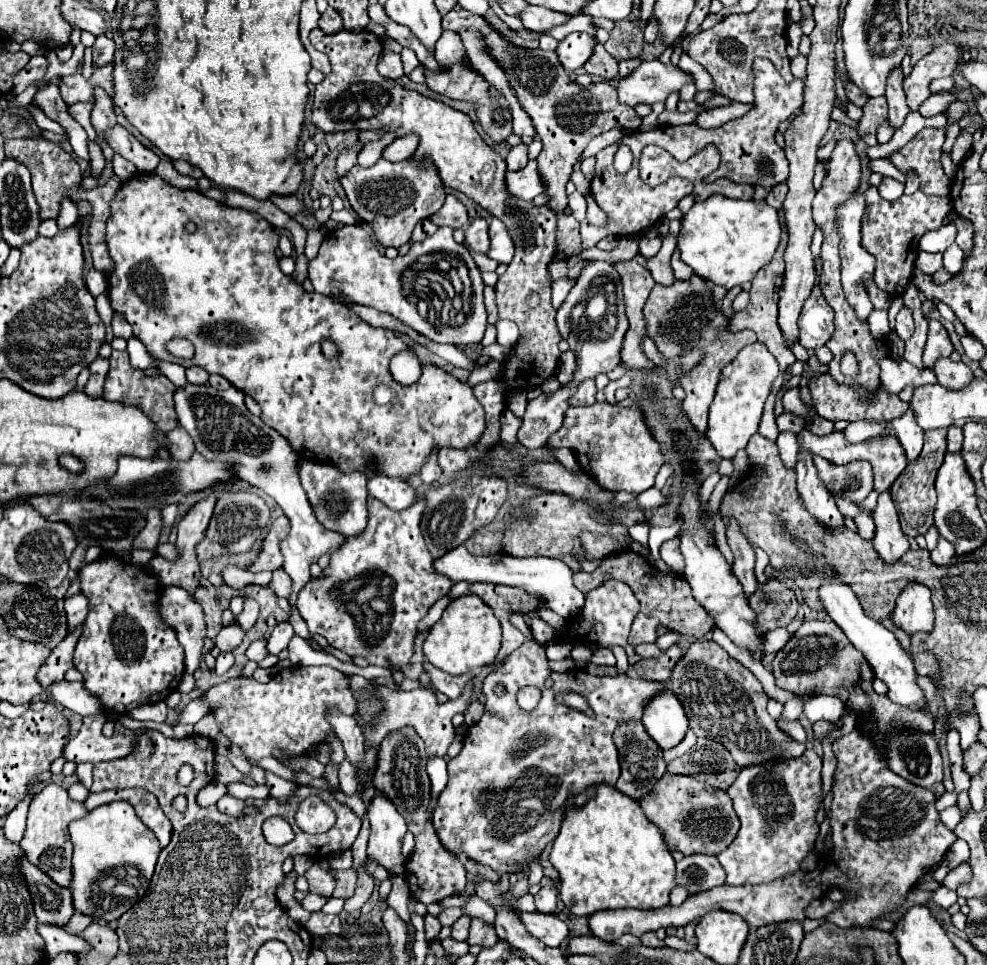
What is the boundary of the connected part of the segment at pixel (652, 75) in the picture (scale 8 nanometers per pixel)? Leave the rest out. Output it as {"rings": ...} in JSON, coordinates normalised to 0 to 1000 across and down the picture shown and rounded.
{"rings":[[[668,61],[653,63],[639,78],[627,84],[627,107],[637,111],[645,111],[649,107],[662,109],[666,105],[674,105],[678,96],[688,94],[698,84],[698,76],[680,65],[672,67]]]}

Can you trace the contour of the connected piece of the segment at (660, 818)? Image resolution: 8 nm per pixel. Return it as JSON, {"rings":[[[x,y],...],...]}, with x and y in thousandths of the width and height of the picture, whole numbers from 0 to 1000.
{"rings":[[[676,801],[672,807],[666,809],[662,824],[653,826],[656,828],[649,828],[647,834],[656,849],[672,861],[680,882],[690,882],[692,886],[728,886],[733,880],[741,876],[749,861],[749,849],[743,840],[743,832],[737,826],[737,822],[708,811],[702,805]]]}

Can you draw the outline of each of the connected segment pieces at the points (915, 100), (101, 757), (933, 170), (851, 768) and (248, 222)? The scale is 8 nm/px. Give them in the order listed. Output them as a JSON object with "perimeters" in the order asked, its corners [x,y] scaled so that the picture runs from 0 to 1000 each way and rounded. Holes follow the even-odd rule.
{"perimeters":[[[[955,42],[949,51],[937,57],[925,69],[925,76],[917,80],[917,96],[923,115],[929,115],[931,109],[943,98],[941,88],[949,80],[961,80],[968,76],[970,67],[974,65],[974,47],[968,42]]],[[[90,741],[84,743],[84,753],[82,758],[70,766],[66,772],[64,782],[68,789],[74,791],[100,791],[100,789],[114,789],[114,787],[125,787],[135,780],[141,764],[139,762],[114,762],[114,764],[104,764],[102,762],[102,751],[106,743],[104,741]]],[[[939,132],[927,140],[927,144],[907,159],[901,167],[915,179],[929,179],[931,196],[939,202],[961,202],[964,185],[953,173],[953,152],[957,148],[959,132]]],[[[862,758],[854,764],[850,764],[844,770],[844,780],[848,784],[848,797],[844,803],[844,830],[840,838],[840,851],[842,851],[842,880],[839,884],[834,884],[828,892],[828,901],[824,903],[805,903],[797,907],[795,911],[785,911],[781,915],[771,915],[771,917],[730,917],[722,919],[718,923],[710,923],[700,927],[694,936],[688,940],[672,940],[670,944],[605,944],[597,950],[597,963],[603,971],[611,975],[623,975],[631,967],[639,967],[643,971],[656,967],[656,965],[666,965],[668,961],[694,961],[712,948],[716,948],[722,942],[739,944],[751,948],[759,961],[767,963],[779,956],[793,956],[793,954],[816,954],[816,942],[824,932],[834,931],[838,923],[848,919],[856,927],[856,936],[848,940],[842,946],[842,954],[850,961],[884,961],[889,952],[895,952],[899,946],[909,944],[915,936],[919,925],[929,918],[935,907],[939,907],[961,882],[961,878],[968,874],[966,861],[961,861],[953,851],[951,842],[947,838],[949,826],[945,820],[937,816],[929,816],[921,811],[919,807],[907,803],[905,799],[899,797],[897,789],[893,789],[893,782],[884,774],[884,770],[870,758]]],[[[137,179],[133,185],[123,190],[119,202],[112,208],[112,225],[108,229],[108,246],[106,248],[108,248],[108,256],[110,256],[110,266],[114,270],[114,281],[108,285],[108,295],[110,295],[108,308],[112,314],[112,320],[117,324],[125,326],[133,335],[135,347],[149,360],[151,368],[155,368],[155,372],[161,372],[161,374],[179,376],[187,382],[194,378],[200,378],[200,380],[208,382],[210,387],[220,387],[220,389],[228,391],[236,401],[254,409],[262,418],[266,438],[277,442],[281,449],[285,449],[305,474],[315,476],[315,478],[335,480],[345,488],[368,488],[368,490],[372,490],[372,484],[370,484],[372,478],[380,476],[384,492],[414,496],[416,492],[425,490],[425,486],[433,478],[433,467],[437,467],[441,461],[463,463],[463,465],[475,463],[475,461],[481,461],[483,455],[487,453],[487,449],[491,447],[491,426],[489,426],[487,418],[483,418],[479,403],[473,397],[461,393],[457,387],[451,387],[445,380],[429,378],[429,389],[420,399],[416,399],[416,401],[404,399],[402,395],[398,395],[398,391],[394,387],[394,372],[406,364],[412,364],[414,360],[398,343],[382,341],[382,339],[372,337],[370,333],[364,333],[362,324],[358,324],[354,318],[345,318],[345,314],[335,314],[337,310],[329,310],[329,306],[309,304],[307,297],[297,291],[297,287],[287,285],[287,281],[283,279],[283,270],[279,266],[279,258],[283,258],[283,244],[277,237],[277,233],[273,229],[268,229],[264,223],[248,219],[248,217],[234,217],[228,210],[222,210],[218,206],[204,202],[202,198],[179,196],[155,179]],[[189,231],[198,231],[196,241],[189,239]],[[177,349],[187,349],[198,358],[196,372],[187,374],[187,372],[179,372],[173,366],[169,366],[167,358],[169,358],[169,353],[173,353]],[[327,349],[335,349],[337,355],[343,360],[345,368],[341,372],[331,374],[331,370],[325,366],[325,351]],[[386,397],[398,405],[398,413],[392,420],[382,420],[378,416],[378,403]]]]}

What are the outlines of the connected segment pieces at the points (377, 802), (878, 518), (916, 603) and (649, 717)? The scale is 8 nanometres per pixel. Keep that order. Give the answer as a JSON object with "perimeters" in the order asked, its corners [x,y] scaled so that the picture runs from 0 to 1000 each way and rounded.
{"perimeters":[[[[384,820],[374,834],[376,867],[372,878],[372,888],[382,896],[390,898],[398,907],[408,907],[410,888],[406,884],[406,874],[412,863],[412,853],[404,840],[394,832]]],[[[901,509],[891,513],[891,521],[884,530],[884,538],[889,542],[889,554],[884,559],[884,569],[891,579],[897,583],[907,583],[913,579],[917,571],[921,571],[921,559],[913,550],[909,527],[903,519]]],[[[923,604],[921,608],[917,608],[917,612],[909,621],[903,644],[921,660],[927,656],[943,656],[945,654],[943,612],[931,604]]],[[[674,716],[674,720],[668,720],[662,728],[658,728],[658,733],[653,733],[651,751],[658,764],[672,778],[688,772],[698,755],[694,737],[680,716]]]]}

